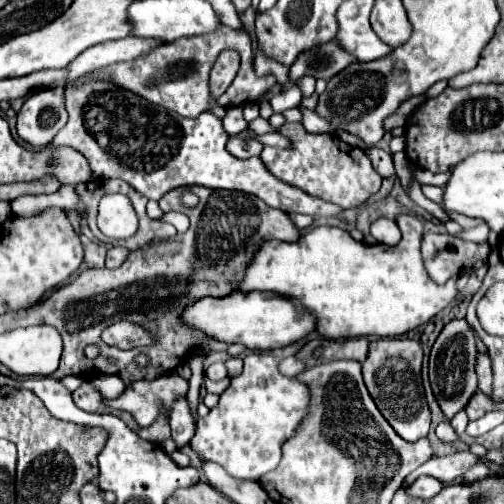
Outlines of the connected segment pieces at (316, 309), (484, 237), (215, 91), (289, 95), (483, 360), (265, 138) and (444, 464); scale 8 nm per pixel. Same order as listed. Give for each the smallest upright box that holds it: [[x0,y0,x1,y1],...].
[[237,213,457,339],[463,225,489,243],[211,51,239,97],[271,85,301,113],[477,353,493,396],[245,133,289,147],[402,451,485,488]]

